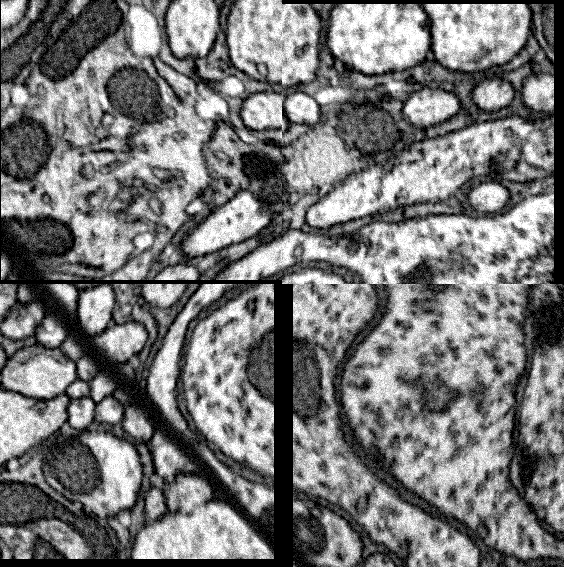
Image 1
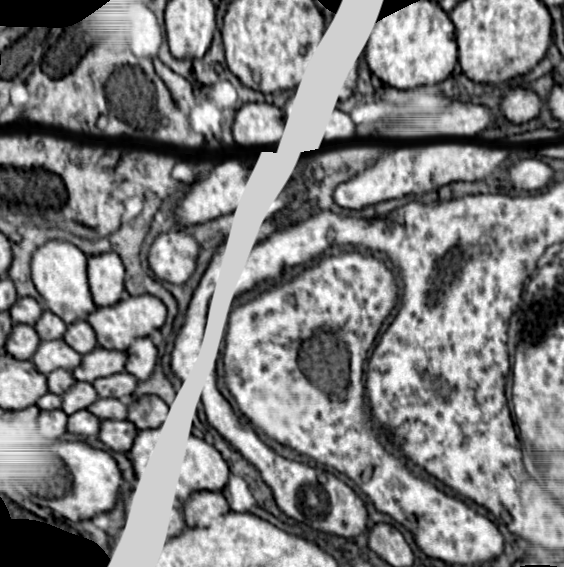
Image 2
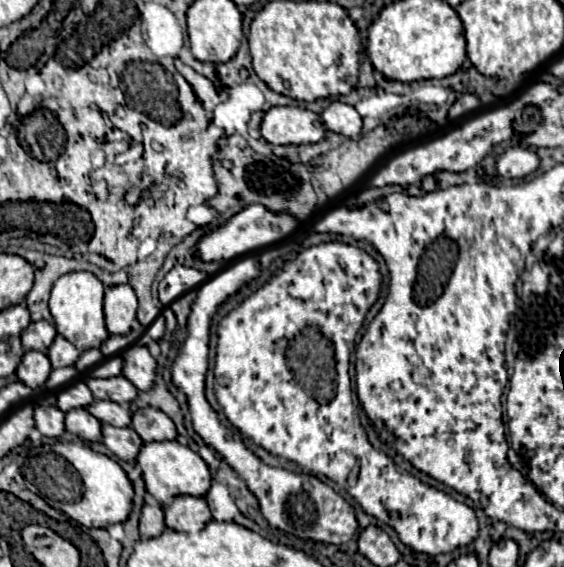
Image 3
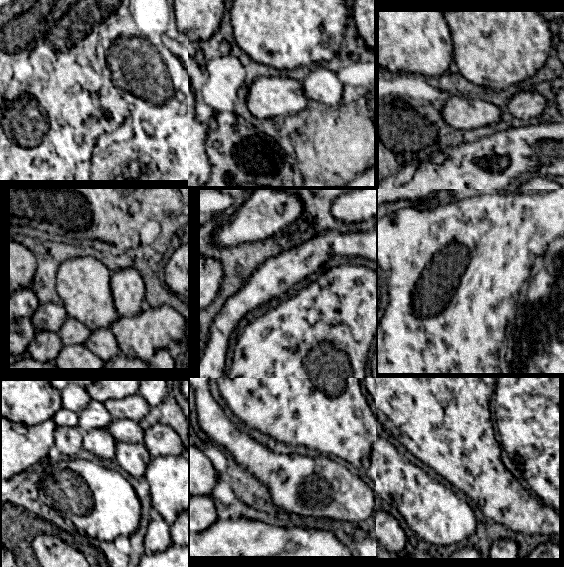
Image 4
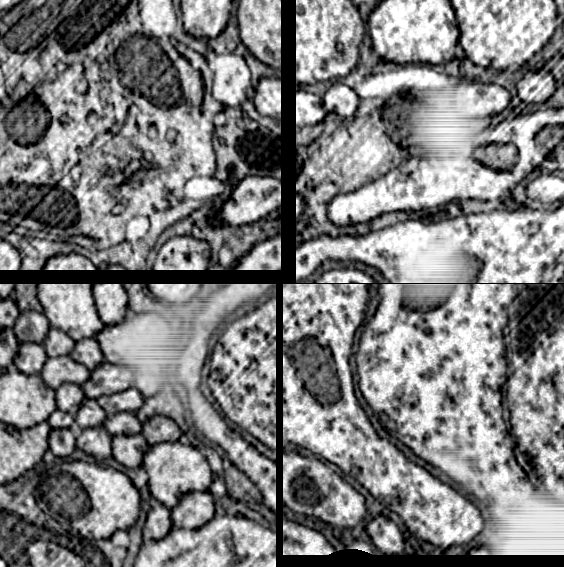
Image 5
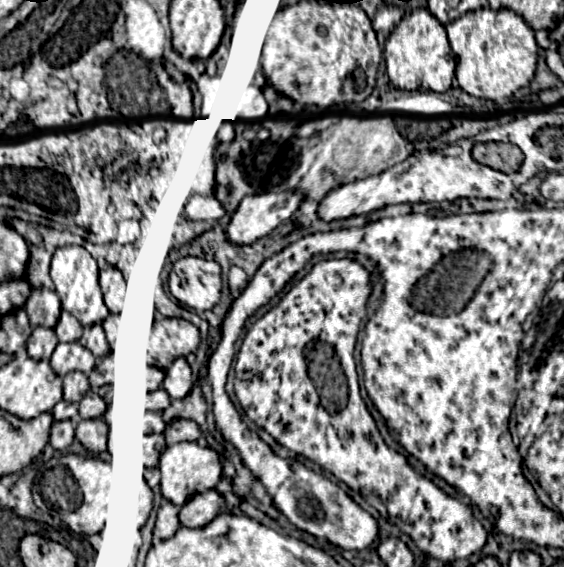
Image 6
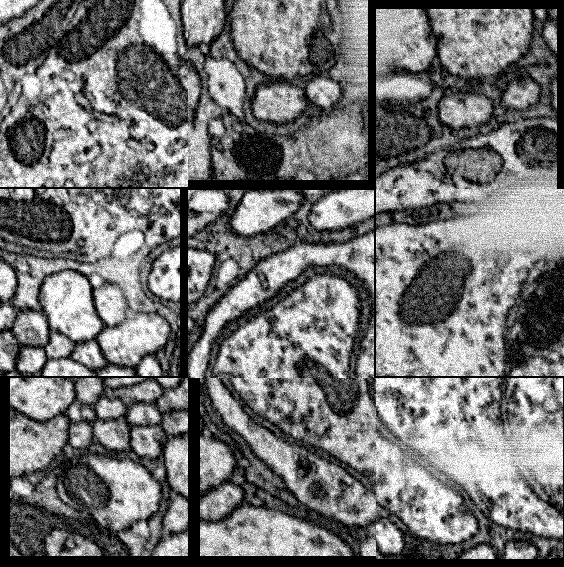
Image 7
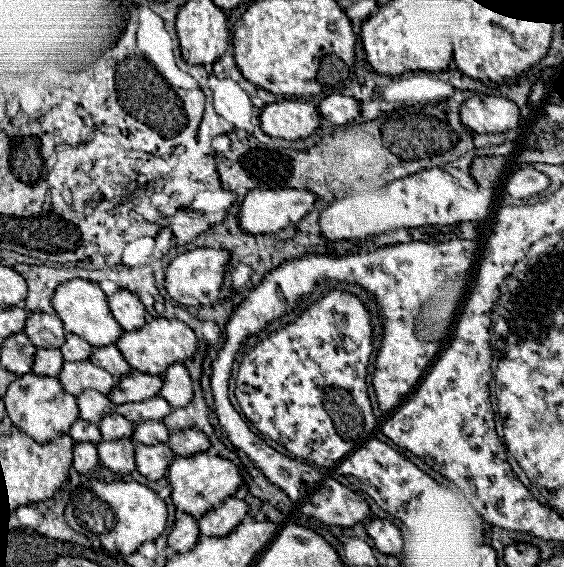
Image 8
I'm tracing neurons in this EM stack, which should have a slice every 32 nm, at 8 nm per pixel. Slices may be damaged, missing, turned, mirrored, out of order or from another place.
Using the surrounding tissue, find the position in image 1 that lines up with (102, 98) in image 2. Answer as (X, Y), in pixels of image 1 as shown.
(105, 97)

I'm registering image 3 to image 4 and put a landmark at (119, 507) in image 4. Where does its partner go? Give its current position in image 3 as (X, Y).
(113, 494)

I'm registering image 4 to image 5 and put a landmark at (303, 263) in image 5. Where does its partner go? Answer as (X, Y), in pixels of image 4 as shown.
(306, 264)

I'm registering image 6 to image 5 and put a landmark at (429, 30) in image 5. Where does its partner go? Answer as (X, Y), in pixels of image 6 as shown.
(431, 60)

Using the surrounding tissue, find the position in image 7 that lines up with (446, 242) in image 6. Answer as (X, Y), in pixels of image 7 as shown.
(426, 248)

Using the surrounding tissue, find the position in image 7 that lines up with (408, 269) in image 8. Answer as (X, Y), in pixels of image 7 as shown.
(392, 253)

